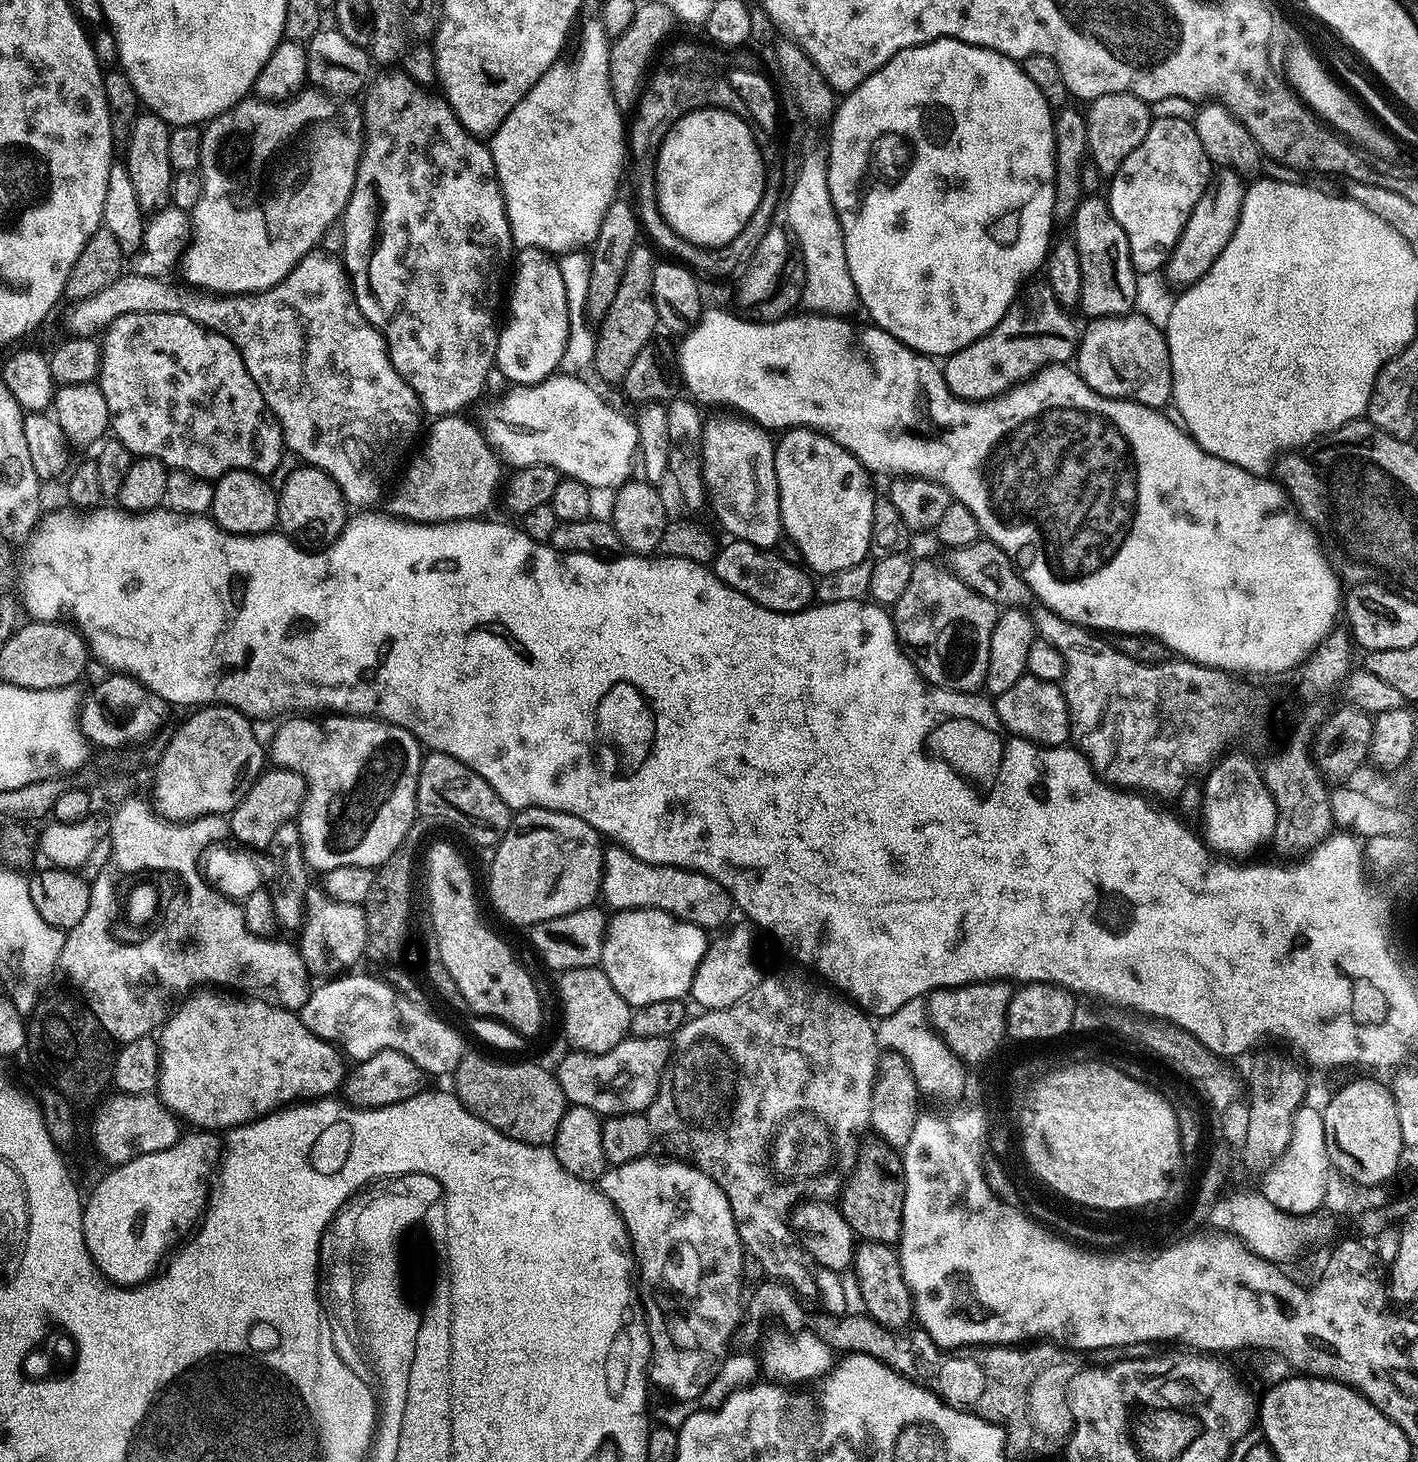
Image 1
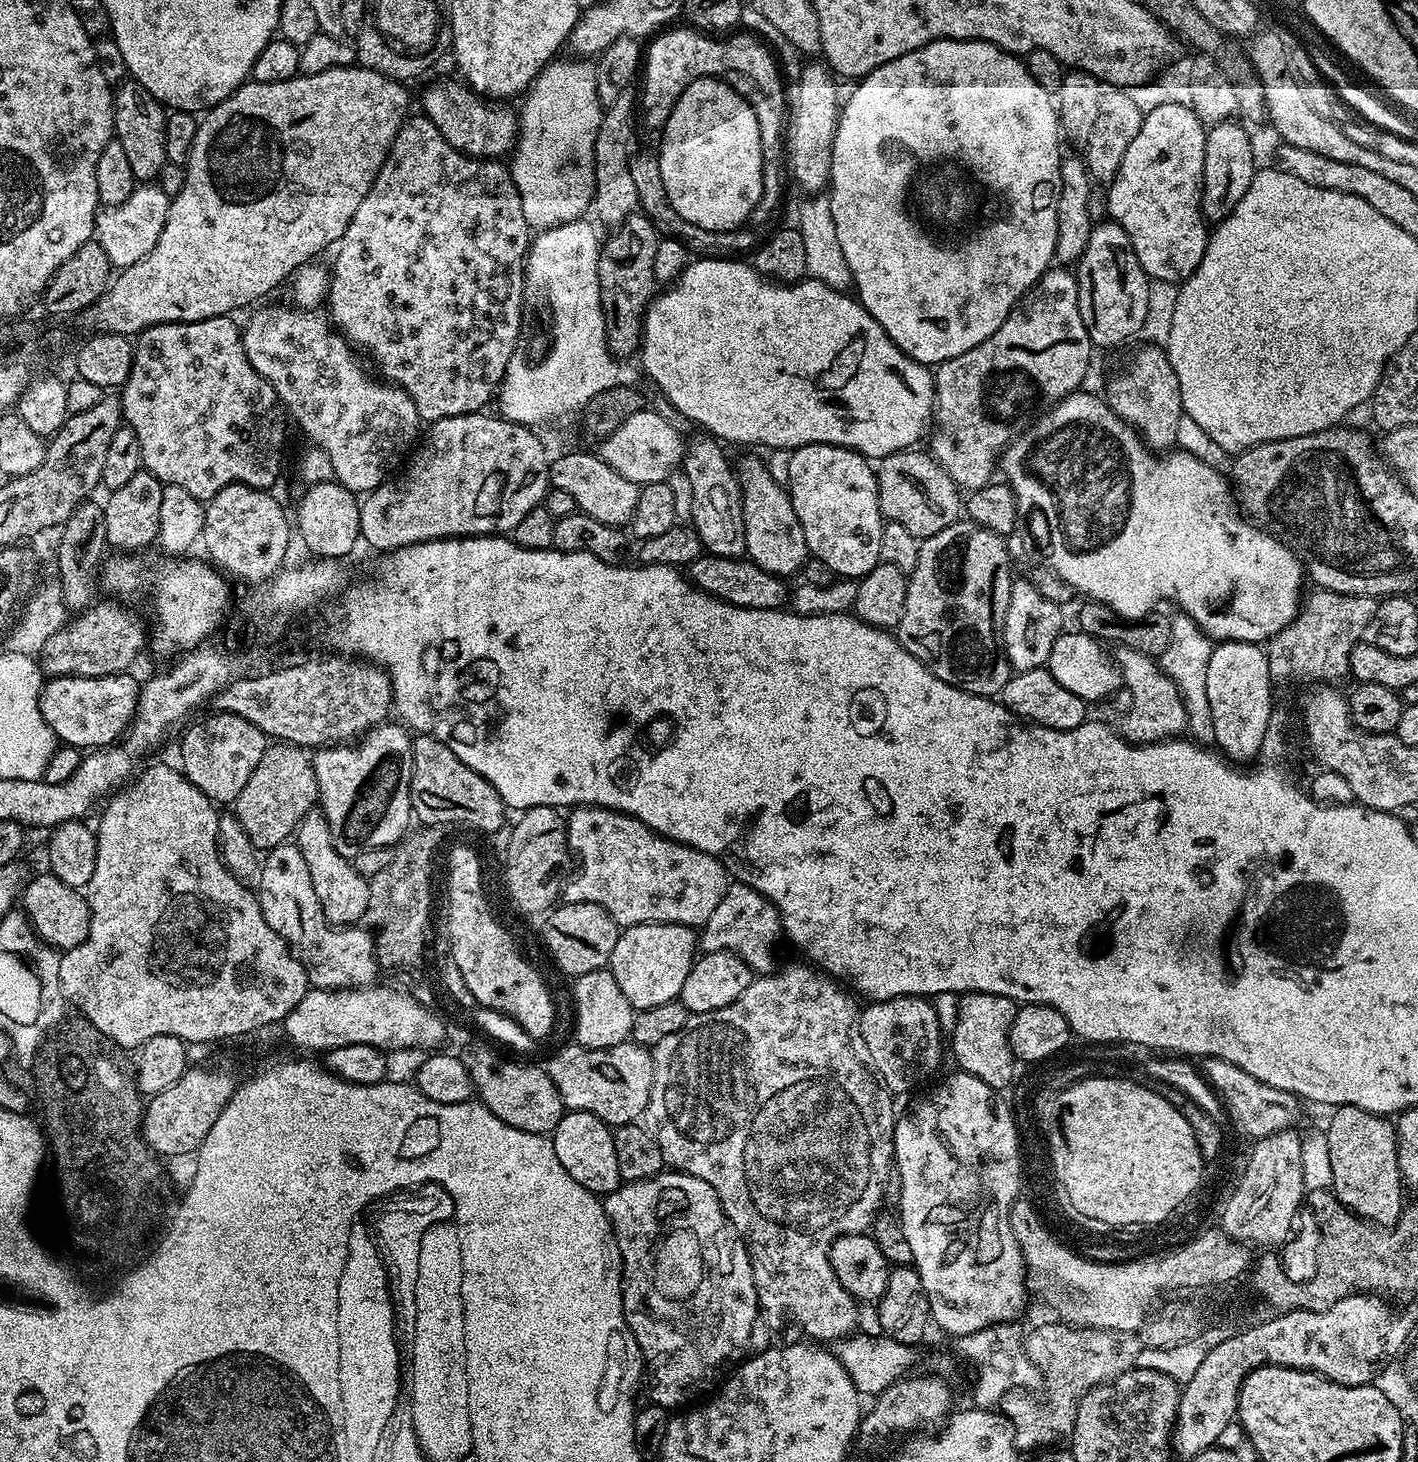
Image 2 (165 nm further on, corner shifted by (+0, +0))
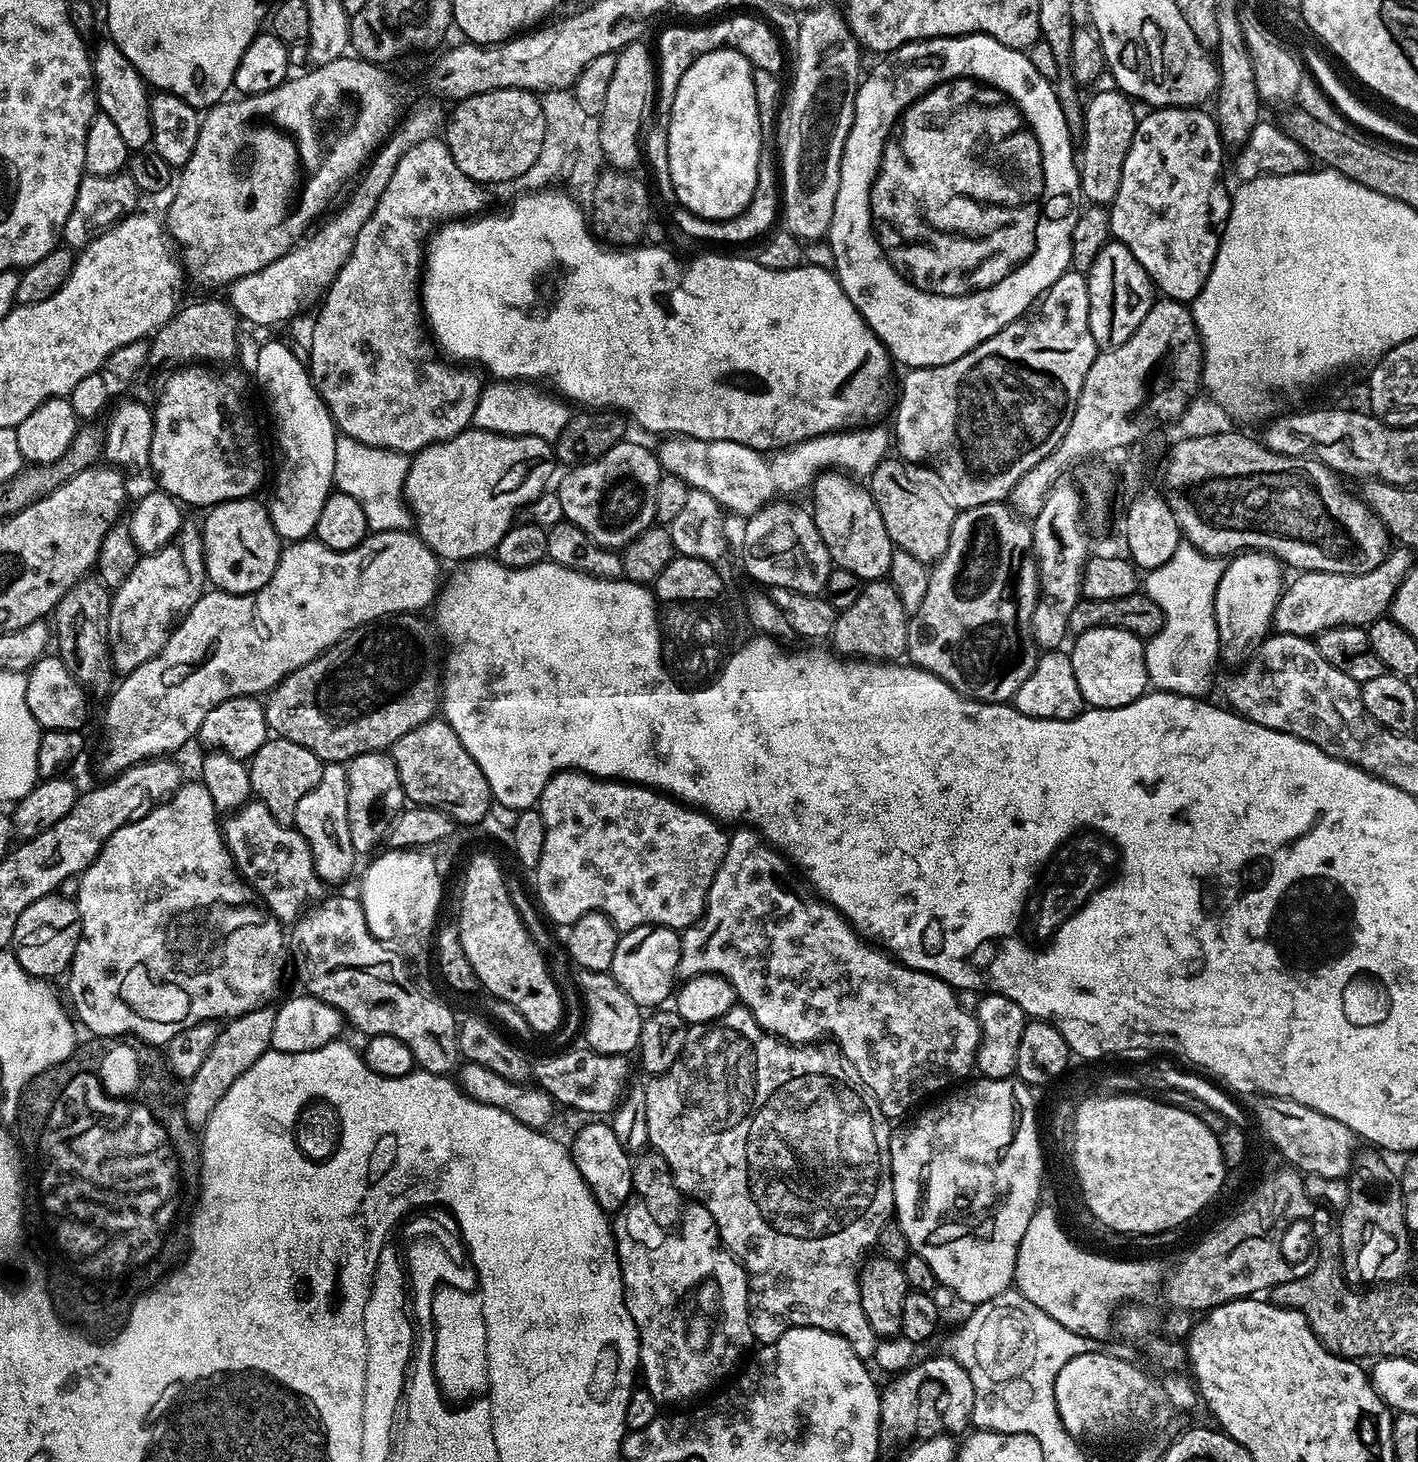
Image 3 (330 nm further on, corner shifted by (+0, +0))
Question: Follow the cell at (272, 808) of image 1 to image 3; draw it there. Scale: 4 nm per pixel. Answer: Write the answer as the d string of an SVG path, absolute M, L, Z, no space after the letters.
M270 738L250 757L248 773L253 797L265 804L278 823L291 825L294 821L294 810L298 810L298 801L305 794L310 794L314 786L318 786L318 778L322 778L323 769L324 764L310 750L306 750L306 746L298 746L298 742Z

